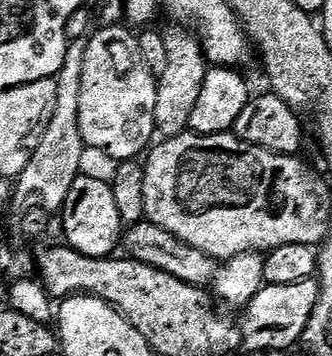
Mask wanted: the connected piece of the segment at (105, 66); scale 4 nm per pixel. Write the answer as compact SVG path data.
M103 28L86 41L79 83L79 125L84 145L104 152L114 162L142 157L157 136L157 78L141 58L138 35L127 28Z

